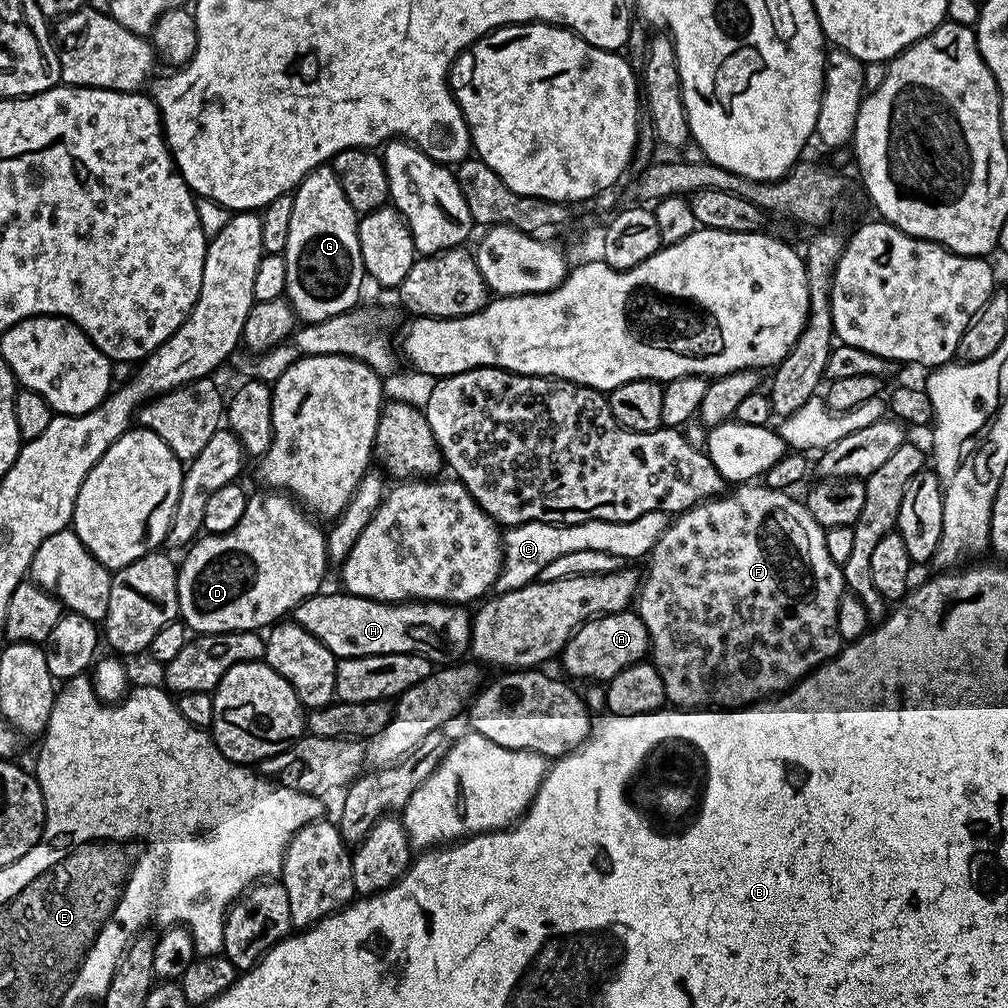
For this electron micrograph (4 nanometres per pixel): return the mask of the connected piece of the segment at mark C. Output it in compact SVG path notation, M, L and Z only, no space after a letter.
M663 512L642 514L632 522L602 522L591 520L581 524L547 524L546 522L526 522L513 524L503 533L502 547L504 563L500 565L500 577L495 587L500 592L518 590L522 586L540 579L542 570L554 562L554 558L562 558L562 554L578 554L578 550L598 550L606 554L619 556L621 561L632 562L632 559L647 557L651 553L656 539L663 534L670 523Z

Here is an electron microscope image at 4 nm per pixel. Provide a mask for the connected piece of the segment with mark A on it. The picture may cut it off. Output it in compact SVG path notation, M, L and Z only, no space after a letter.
M625 610L611 612L605 616L594 616L587 620L568 640L568 645L562 653L562 661L564 660L565 670L572 676L607 682L626 666L641 663L649 652L650 637L646 622L642 622L639 611Z

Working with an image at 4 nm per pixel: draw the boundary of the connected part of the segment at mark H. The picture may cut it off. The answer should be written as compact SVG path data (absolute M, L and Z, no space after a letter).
M321 590L292 609L290 616L295 624L314 634L314 638L318 638L318 642L322 642L326 650L342 660L374 654L418 654L431 660L433 665L448 666L459 661L463 657L460 655L463 652L465 655L472 643L472 616L468 611L467 607L459 604L440 604L436 600L409 600L399 604L387 604L381 600L351 596L343 590Z

